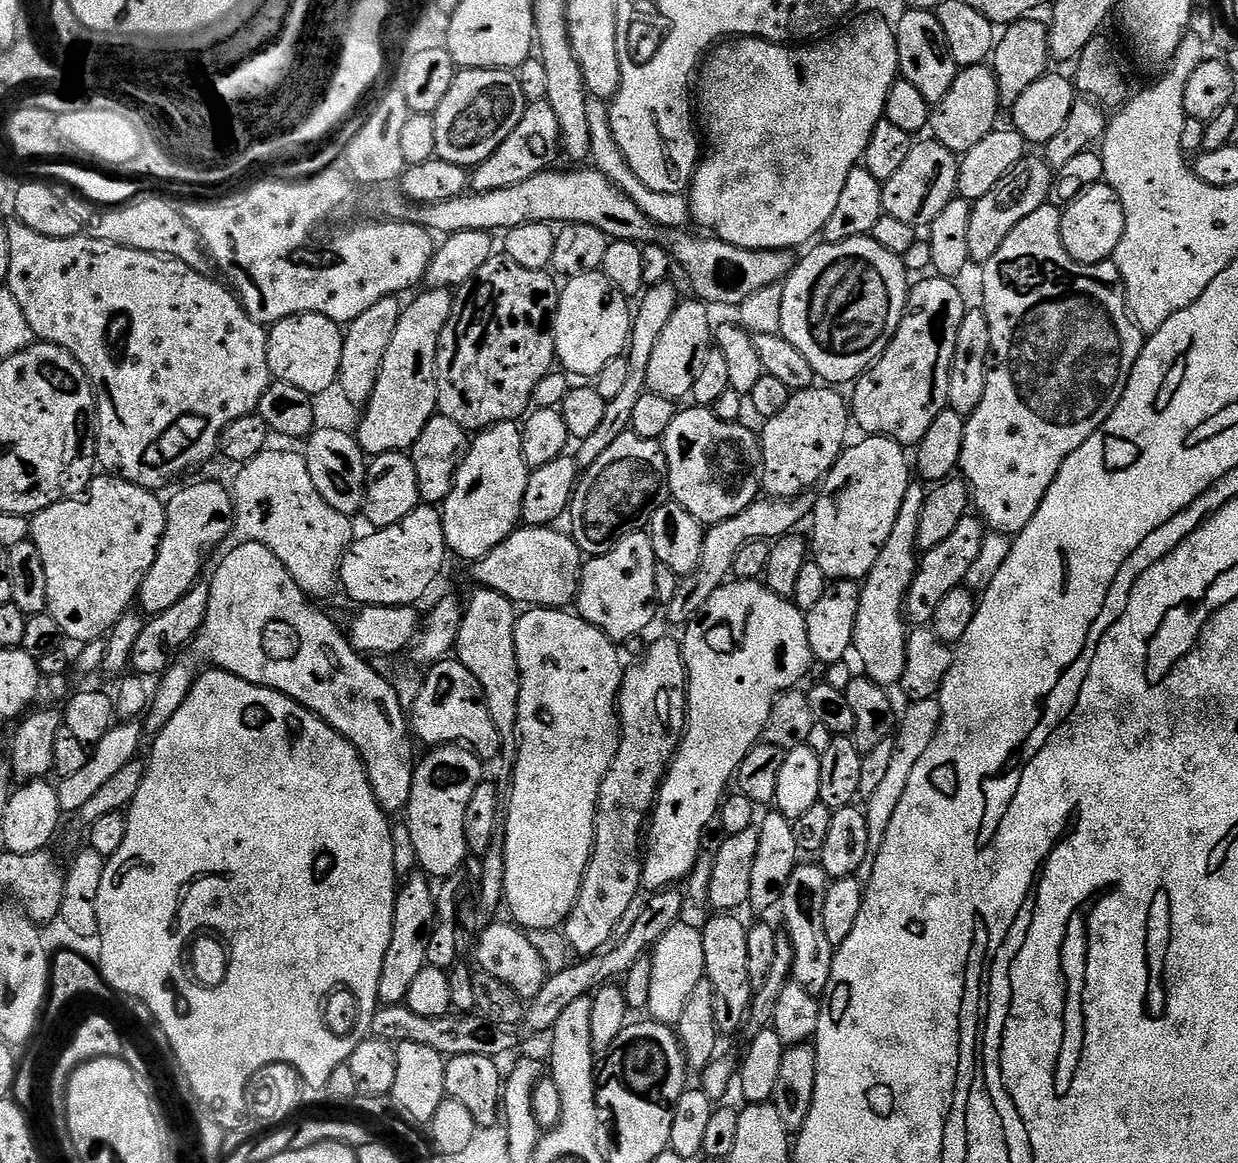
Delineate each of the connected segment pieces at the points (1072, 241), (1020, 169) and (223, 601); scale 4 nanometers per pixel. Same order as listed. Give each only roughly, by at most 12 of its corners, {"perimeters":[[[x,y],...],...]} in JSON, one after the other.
{"perimeters":[[[1087,188],[1061,211],[1062,246],[1074,262],[1115,257],[1122,198]],[[1025,155],[973,203],[970,261],[983,266],[1010,230],[1048,203],[1054,170]],[[261,544],[210,580],[209,665],[360,751],[389,814],[418,756],[375,672]]]}

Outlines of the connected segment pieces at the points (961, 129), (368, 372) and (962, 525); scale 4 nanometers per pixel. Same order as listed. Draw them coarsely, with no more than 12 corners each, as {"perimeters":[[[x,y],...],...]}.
{"perimeters":[[[987,63],[959,69],[932,108],[931,139],[966,153],[1002,105]],[[387,296],[347,325],[339,391],[366,406],[402,304]],[[965,518],[919,557],[904,604],[913,625],[931,625],[950,590],[965,583],[986,525]]]}

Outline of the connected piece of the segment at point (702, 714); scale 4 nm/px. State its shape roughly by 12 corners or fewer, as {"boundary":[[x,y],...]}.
{"boundary":[[725,582],[683,629],[688,722],[643,887],[687,881],[773,701],[805,613]]}

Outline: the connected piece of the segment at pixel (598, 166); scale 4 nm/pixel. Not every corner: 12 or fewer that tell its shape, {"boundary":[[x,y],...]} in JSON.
{"boundary":[[589,99],[591,167],[665,230],[690,220],[689,197],[650,190],[630,170],[605,101]]}

